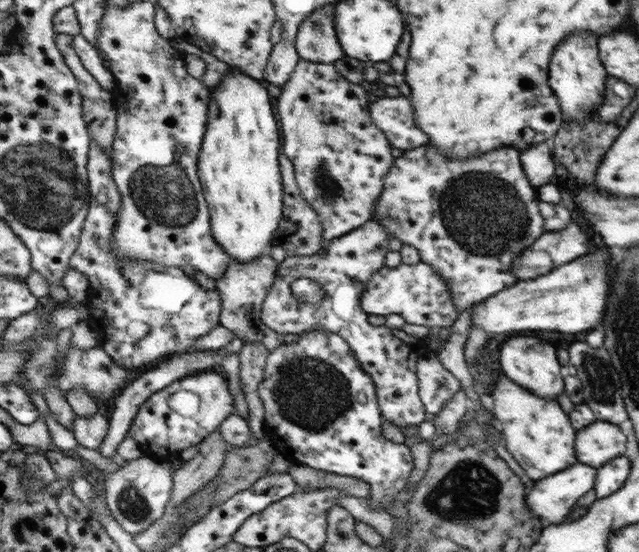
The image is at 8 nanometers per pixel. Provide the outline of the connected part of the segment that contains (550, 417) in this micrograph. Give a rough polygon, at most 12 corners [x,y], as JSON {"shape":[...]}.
{"shape":[[497,377],[492,414],[528,478],[578,462],[558,401]]}

